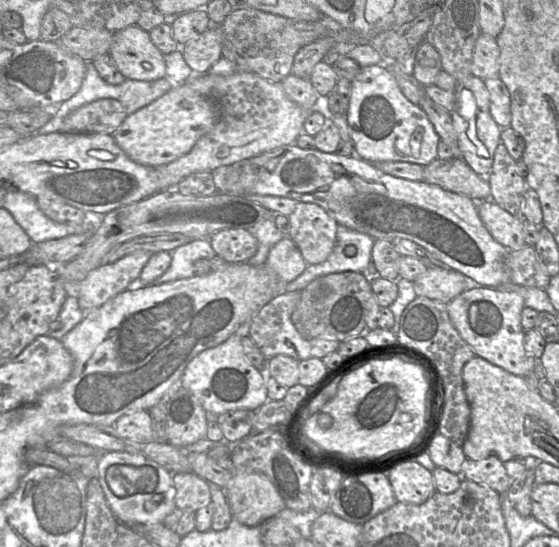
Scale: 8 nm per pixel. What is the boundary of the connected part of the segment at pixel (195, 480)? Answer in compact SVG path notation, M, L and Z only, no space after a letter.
M194 472L174 473L175 504L179 510L197 511L211 501L211 485Z

